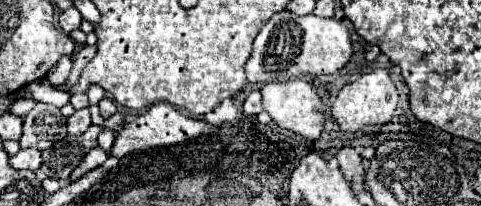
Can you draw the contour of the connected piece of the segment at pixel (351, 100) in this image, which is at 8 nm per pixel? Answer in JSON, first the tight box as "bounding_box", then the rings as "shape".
{"bounding_box":[331,70,397,132],"shape":[[[373,70],[365,76],[361,76],[357,82],[347,84],[341,88],[341,92],[337,94],[331,112],[335,122],[341,126],[341,130],[345,132],[357,132],[365,126],[375,126],[375,124],[387,124],[397,108],[397,88],[391,82],[387,70]]]}

